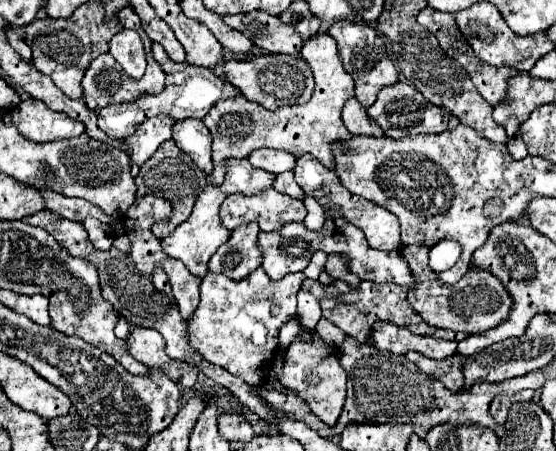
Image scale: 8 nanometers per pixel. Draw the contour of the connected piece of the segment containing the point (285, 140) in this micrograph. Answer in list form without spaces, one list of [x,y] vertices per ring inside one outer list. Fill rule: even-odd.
[[[319,33],[305,41],[301,49],[301,57],[309,63],[313,75],[315,75],[315,91],[313,97],[301,105],[301,107],[283,107],[277,111],[267,111],[259,103],[247,101],[243,95],[237,95],[233,99],[223,99],[217,101],[211,111],[205,115],[203,123],[213,135],[213,179],[211,183],[219,185],[225,171],[223,171],[223,159],[235,157],[235,159],[245,159],[249,151],[259,149],[259,147],[269,147],[269,149],[283,149],[293,153],[295,157],[309,153],[315,159],[319,159],[325,167],[335,169],[335,157],[333,157],[333,147],[345,143],[353,137],[349,129],[345,127],[341,119],[341,111],[345,103],[355,97],[355,83],[353,77],[343,67],[339,49],[335,39],[329,33]]]

